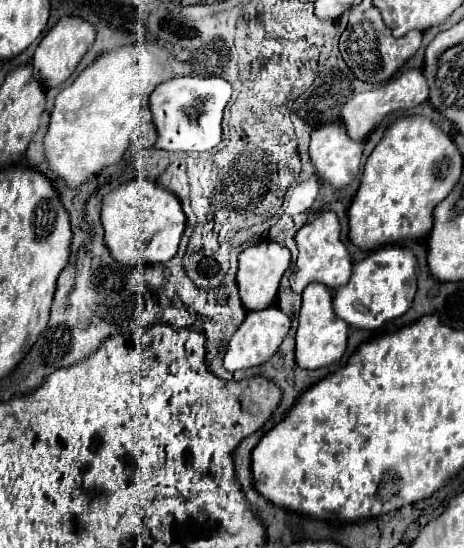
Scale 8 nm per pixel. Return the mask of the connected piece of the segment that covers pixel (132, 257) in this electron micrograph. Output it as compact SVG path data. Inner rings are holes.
M144 178L122 184L104 196L102 226L104 242L118 262L130 266L164 264L178 250L180 236L186 226L186 216L182 212L180 200L170 190Z

